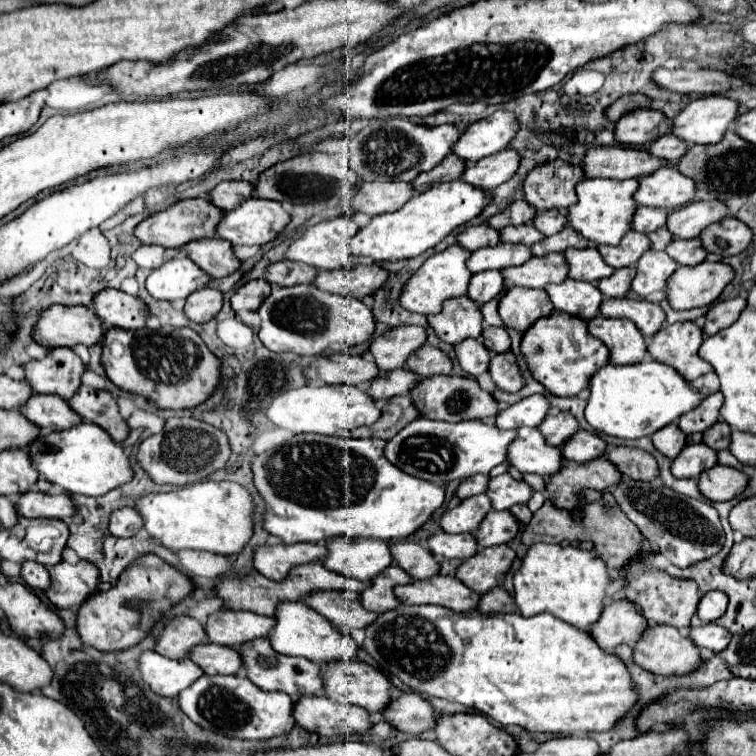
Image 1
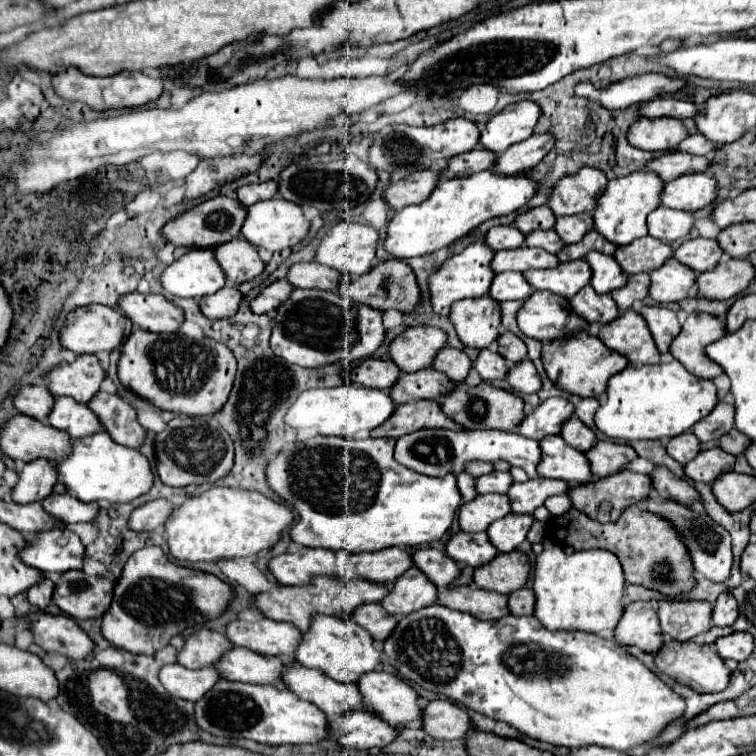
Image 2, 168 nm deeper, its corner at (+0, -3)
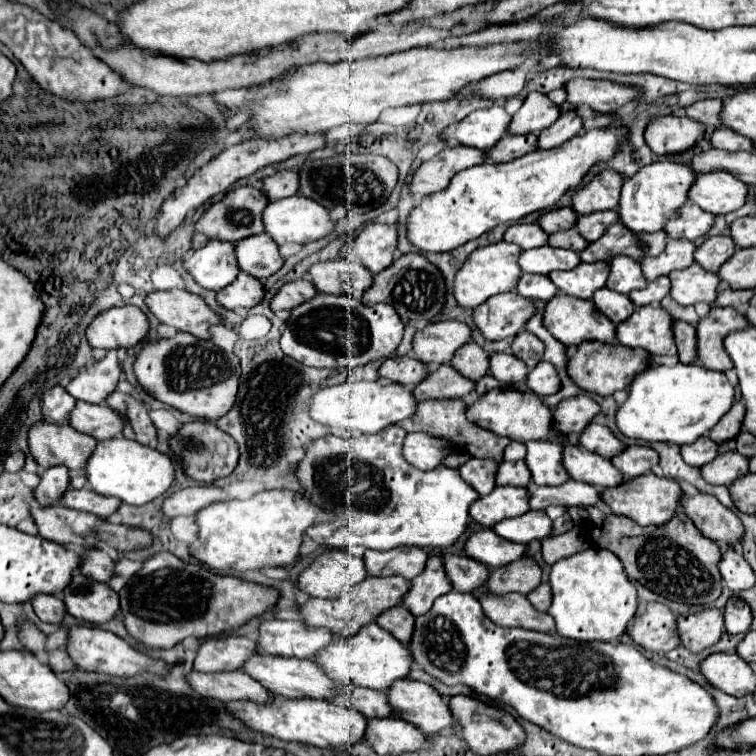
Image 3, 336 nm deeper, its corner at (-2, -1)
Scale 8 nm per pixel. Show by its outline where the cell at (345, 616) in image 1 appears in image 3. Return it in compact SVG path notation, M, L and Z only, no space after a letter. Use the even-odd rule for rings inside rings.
M397 606L397 608L391 608L383 614L379 614L379 620L375 620L375 622L379 626L383 626L385 630L389 630L395 638L399 638L399 642L403 642L403 644L411 642L415 616L405 606Z

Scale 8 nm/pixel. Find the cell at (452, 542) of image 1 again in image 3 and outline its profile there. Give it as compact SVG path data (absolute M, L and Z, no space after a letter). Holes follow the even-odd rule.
M481 530L471 534L471 538L465 544L465 554L475 558L477 562L487 564L489 568L501 568L507 566L527 554L527 544L515 544L507 542L505 538L497 536L493 530Z

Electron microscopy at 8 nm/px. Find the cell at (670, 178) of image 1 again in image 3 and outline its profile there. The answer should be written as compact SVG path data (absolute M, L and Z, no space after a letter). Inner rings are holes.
M729 172L703 174L691 186L691 202L711 214L729 214L747 200L747 184Z

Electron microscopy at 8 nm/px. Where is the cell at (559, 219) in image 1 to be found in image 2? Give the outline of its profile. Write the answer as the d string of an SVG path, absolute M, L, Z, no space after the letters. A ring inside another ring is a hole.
M575 214L575 216L561 216L557 218L553 230L559 234L559 238L565 244L573 244L577 240L581 240L581 236L585 236L587 230L591 230L593 222L589 214Z

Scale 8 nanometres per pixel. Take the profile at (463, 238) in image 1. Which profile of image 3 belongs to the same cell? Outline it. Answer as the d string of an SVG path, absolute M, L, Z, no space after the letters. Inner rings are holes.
M513 224L505 232L505 242L513 242L523 250L529 250L545 246L549 242L549 234L539 224Z

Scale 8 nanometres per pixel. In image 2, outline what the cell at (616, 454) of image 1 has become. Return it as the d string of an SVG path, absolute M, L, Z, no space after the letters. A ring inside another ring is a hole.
M655 466L655 470L649 474L649 478L651 478L655 492L661 498L677 500L681 504L687 504L689 500L699 500L697 490L687 480L673 476L665 466Z

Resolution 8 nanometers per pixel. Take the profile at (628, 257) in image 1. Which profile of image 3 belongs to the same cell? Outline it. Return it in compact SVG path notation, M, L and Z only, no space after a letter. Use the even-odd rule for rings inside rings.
M669 238L669 240L667 240L667 248L665 248L665 252L663 252L659 258L645 258L645 260L641 262L641 270L643 270L643 274L645 274L647 280L655 280L655 278L659 278L659 276L667 276L667 274L673 272L673 270L689 268L691 262L695 262L695 258L693 258L695 250L697 250L697 246L695 246L693 242L687 242L687 240L673 240L673 238Z

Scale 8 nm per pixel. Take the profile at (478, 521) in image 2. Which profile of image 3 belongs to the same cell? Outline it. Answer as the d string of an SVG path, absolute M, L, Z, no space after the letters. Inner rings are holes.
M497 486L491 494L471 504L471 518L485 528L493 528L505 518L521 516L529 510L529 490L519 486Z

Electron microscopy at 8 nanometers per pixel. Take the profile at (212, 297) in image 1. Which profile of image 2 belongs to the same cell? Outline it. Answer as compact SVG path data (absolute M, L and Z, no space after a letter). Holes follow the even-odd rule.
M227 284L219 292L199 298L197 304L199 304L203 316L207 316L211 320L219 320L219 318L231 318L239 308L241 298L243 298L241 292L235 286Z

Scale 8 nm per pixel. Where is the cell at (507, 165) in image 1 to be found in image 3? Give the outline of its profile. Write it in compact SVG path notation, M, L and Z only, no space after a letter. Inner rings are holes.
M567 110L553 126L539 132L539 148L555 148L567 142L569 138L577 136L581 130L583 130L583 118L577 114L577 110Z

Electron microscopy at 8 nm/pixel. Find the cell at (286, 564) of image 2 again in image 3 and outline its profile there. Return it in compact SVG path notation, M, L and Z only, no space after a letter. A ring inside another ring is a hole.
M335 548L321 554L309 568L303 570L299 576L299 588L315 598L337 600L365 578L367 570L363 558Z

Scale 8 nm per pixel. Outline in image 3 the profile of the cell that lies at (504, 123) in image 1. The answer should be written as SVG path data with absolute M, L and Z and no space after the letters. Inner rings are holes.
M529 92L521 110L513 116L509 132L513 132L513 134L541 132L541 130L549 128L559 116L561 116L561 106L553 104L541 92Z

